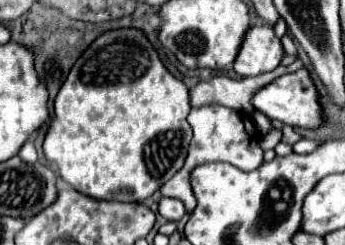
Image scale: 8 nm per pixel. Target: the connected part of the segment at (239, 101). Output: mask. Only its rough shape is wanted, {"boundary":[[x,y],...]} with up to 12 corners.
{"boundary":[[296,59],[269,74],[231,80],[213,76],[191,90],[191,106],[221,104],[253,114],[259,86],[303,67]]}

